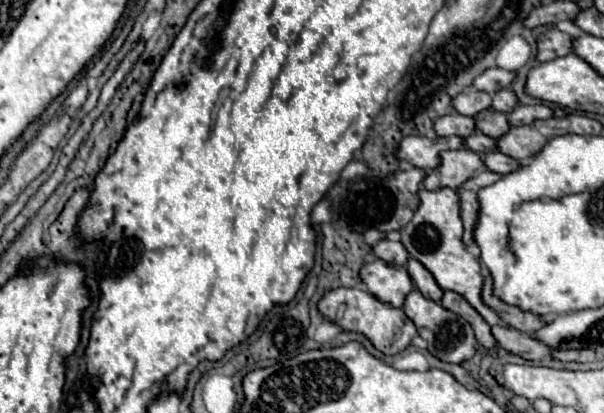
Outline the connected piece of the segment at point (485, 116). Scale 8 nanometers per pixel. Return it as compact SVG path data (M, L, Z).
M484 110L480 112L476 118L476 128L486 134L486 136L492 136L492 138L500 138L504 136L508 130L510 130L510 124L508 124L508 116L504 112L496 112L496 110Z

